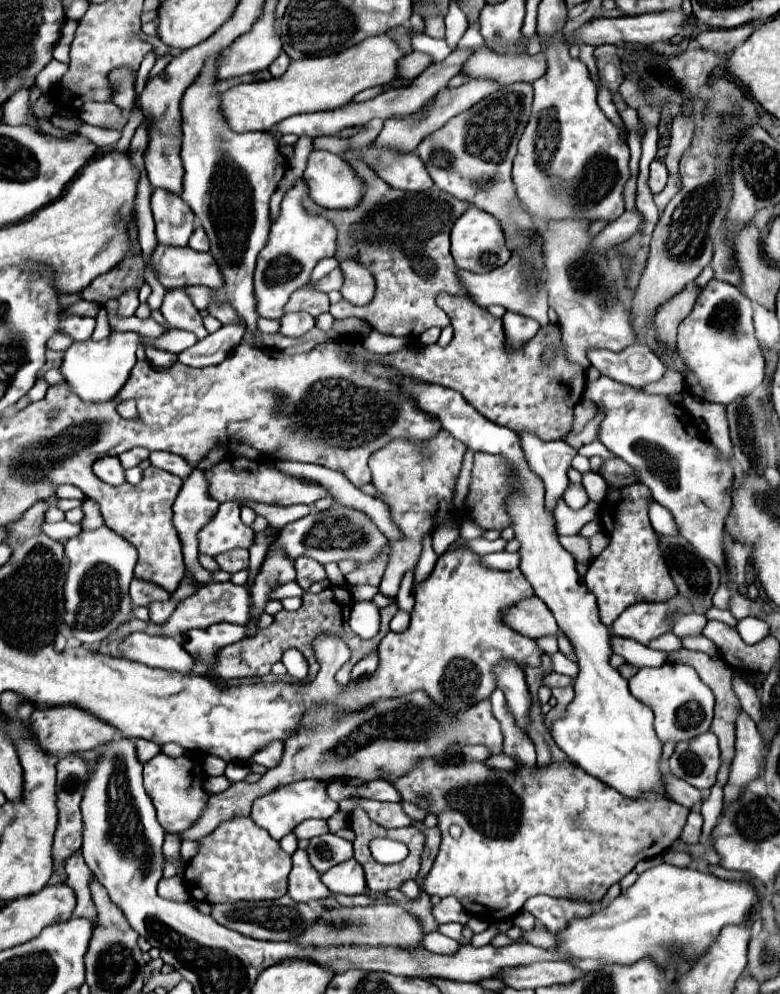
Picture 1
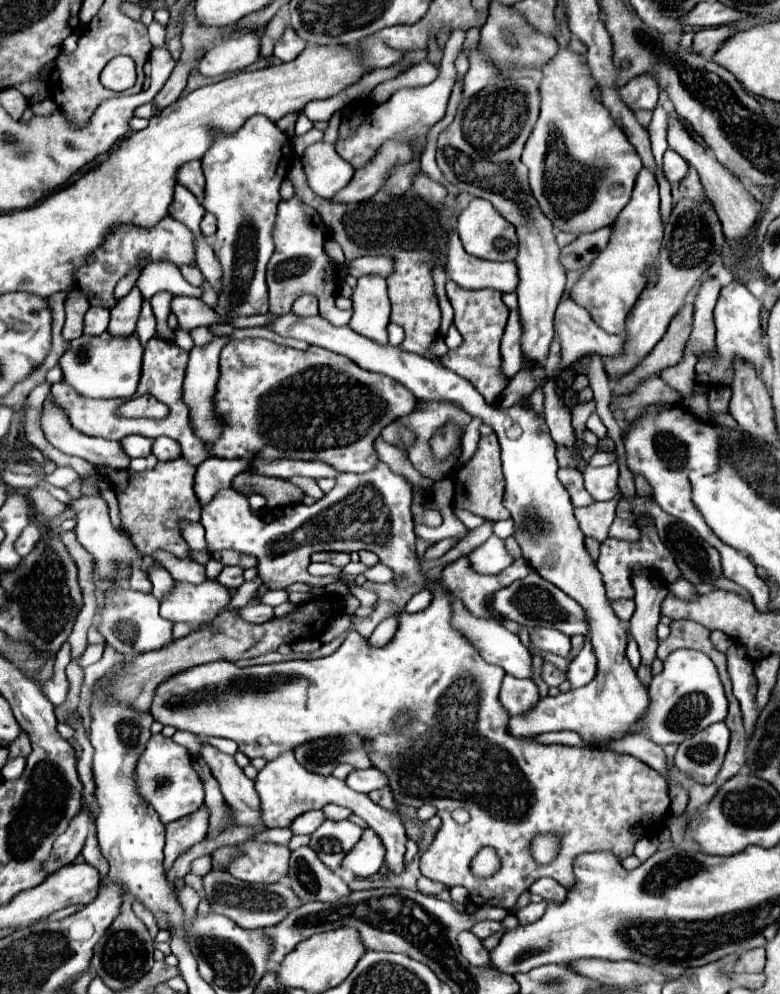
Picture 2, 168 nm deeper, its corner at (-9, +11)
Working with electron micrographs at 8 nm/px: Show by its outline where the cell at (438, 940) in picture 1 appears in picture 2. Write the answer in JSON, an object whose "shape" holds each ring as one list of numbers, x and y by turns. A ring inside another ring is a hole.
{"shape":[[462,932,462,934,458,934,458,946,460,946,462,956,464,956,472,966,490,968,488,950,482,946,482,942,480,942,472,932]]}

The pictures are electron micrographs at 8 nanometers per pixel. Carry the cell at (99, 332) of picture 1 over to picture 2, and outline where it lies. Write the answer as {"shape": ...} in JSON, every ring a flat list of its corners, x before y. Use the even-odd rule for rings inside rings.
{"shape":[[134,270,126,278,122,278,114,288,114,300,122,300,130,292,130,288,136,284,136,278,138,278,138,270]]}

